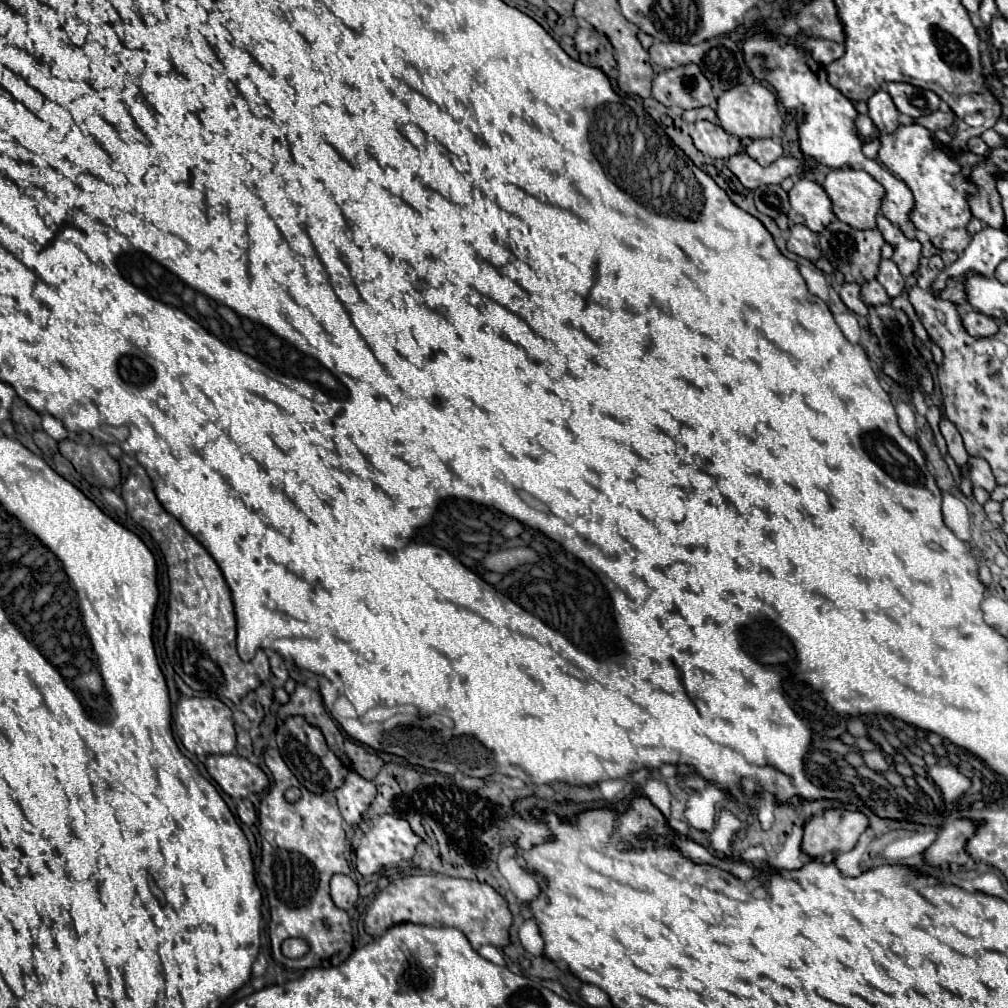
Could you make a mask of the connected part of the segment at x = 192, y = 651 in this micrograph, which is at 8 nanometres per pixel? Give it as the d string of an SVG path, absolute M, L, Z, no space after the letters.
M137 464L129 470L129 476L121 486L121 496L127 504L129 516L153 536L167 562L171 594L167 608L165 650L175 672L189 688L211 692L219 698L239 704L241 698L257 686L247 672L247 664L237 656L235 612L231 592L219 566L207 554L207 550L181 526L181 522L161 506L151 478L143 466Z

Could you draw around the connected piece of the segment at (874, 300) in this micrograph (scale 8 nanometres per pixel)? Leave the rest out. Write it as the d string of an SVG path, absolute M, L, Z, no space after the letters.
M869 280L861 284L861 300L867 306L879 306L879 304L891 302L891 298L885 294L885 288L877 280Z

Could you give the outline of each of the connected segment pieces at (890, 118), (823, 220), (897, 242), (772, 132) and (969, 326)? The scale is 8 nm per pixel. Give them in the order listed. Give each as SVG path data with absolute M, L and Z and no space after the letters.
M877 90L869 100L869 116L881 134L891 134L899 126L899 110L885 90Z
M799 178L789 190L789 202L789 220L793 224L807 226L813 232L821 232L831 220L835 220L829 196L821 188L821 184L811 182L807 178Z
M877 214L877 230L883 234L885 242L893 246L895 254L891 260L897 264L899 272L903 276L911 276L919 266L921 242L917 238L907 238L903 230L891 220L887 220L883 214Z
M759 82L755 84L737 84L729 90L725 90L719 98L717 98L717 122L719 126L737 136L737 138L767 138L767 136L779 136L779 130L783 126L783 118L777 110L777 100L775 94L761 86Z
M975 310L965 314L963 326L971 336L977 336L977 338L987 338L987 336L993 336L999 332L999 326L993 318L989 318L981 312L975 312Z

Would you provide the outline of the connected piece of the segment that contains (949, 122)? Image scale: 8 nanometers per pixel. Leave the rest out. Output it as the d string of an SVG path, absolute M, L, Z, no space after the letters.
M937 110L937 112L931 112L931 114L927 114L927 116L917 118L915 124L925 126L925 128L931 130L931 132L937 132L937 130L947 130L947 128L951 128L951 126L953 126L953 120L955 120L955 116L953 116L951 112L941 112L941 110Z

